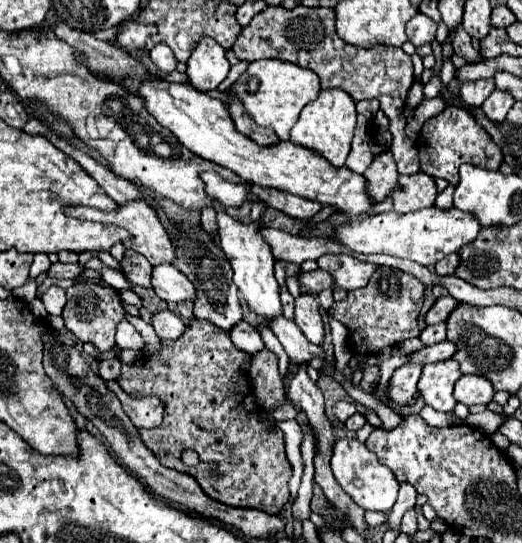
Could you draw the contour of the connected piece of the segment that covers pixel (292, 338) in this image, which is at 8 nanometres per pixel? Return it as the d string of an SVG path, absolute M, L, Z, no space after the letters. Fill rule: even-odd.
M285 317L277 319L277 323L273 323L273 333L277 335L277 339L281 341L281 345L285 347L289 357L289 363L299 363L299 361L311 361L315 357L319 357L321 361L325 361L325 351L321 345L313 345L305 339L305 335L299 331L299 327L295 325L295 321L289 321Z

